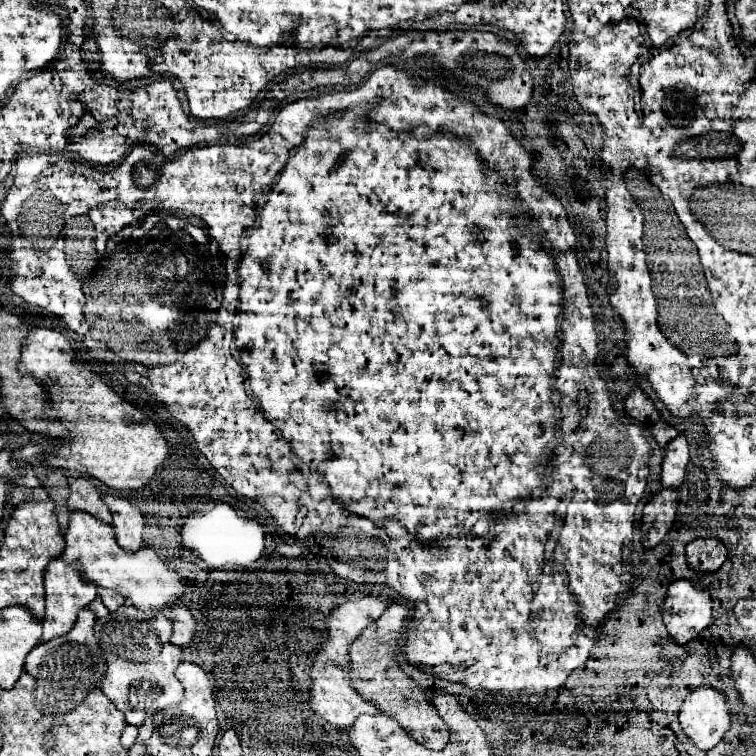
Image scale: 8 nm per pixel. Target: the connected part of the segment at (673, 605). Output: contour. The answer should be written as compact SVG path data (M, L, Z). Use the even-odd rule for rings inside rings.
M676 580L668 586L662 620L672 640L676 644L686 644L714 622L712 598L702 586Z

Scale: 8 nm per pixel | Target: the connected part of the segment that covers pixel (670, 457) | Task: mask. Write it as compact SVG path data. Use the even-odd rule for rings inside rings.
M680 434L676 436L668 446L662 462L662 486L664 488L680 488L686 476L686 464L688 464L688 442Z

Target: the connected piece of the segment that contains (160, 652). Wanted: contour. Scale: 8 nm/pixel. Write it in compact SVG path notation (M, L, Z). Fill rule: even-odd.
M120 618L98 620L94 626L102 656L106 660L106 674L102 678L102 692L122 712L144 712L154 718L162 708L180 702L180 694L172 690L172 674L180 664L180 646L164 644L155 629L144 620Z

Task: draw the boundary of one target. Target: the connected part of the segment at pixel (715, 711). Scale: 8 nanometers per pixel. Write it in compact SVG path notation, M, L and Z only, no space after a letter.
M696 688L678 710L680 728L700 750L714 748L730 728L726 696L716 688Z

